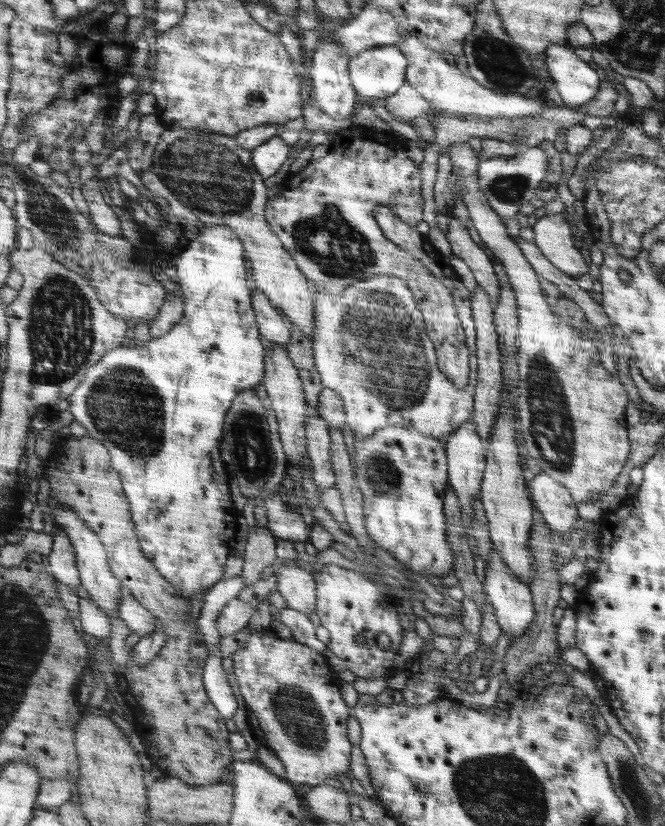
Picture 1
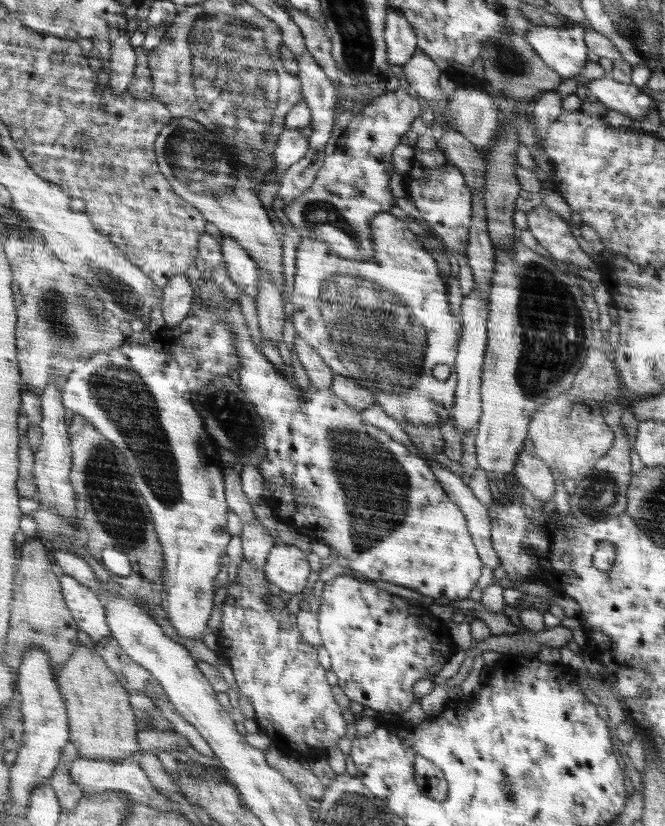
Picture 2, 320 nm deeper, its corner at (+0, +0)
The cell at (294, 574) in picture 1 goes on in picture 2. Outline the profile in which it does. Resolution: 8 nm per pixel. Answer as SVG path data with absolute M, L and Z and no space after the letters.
M277 543L271 549L263 570L269 582L292 597L302 593L310 574L306 553L285 543Z

